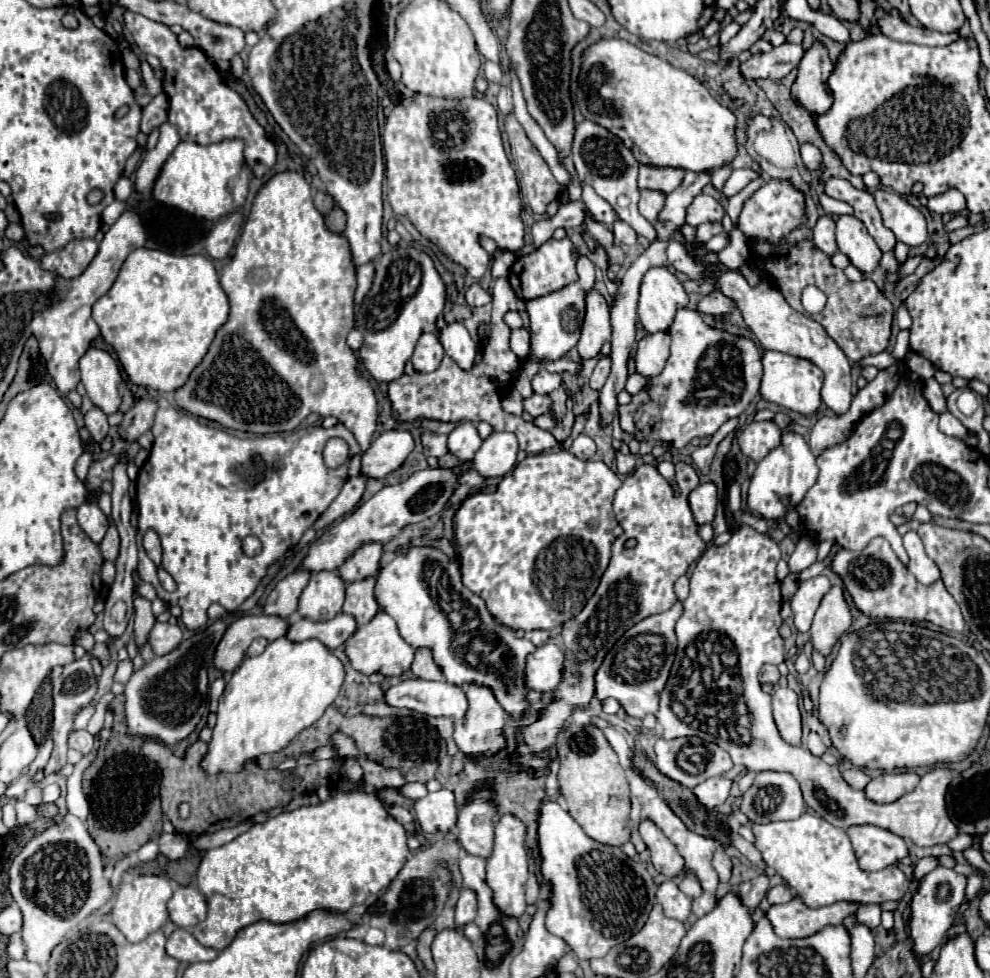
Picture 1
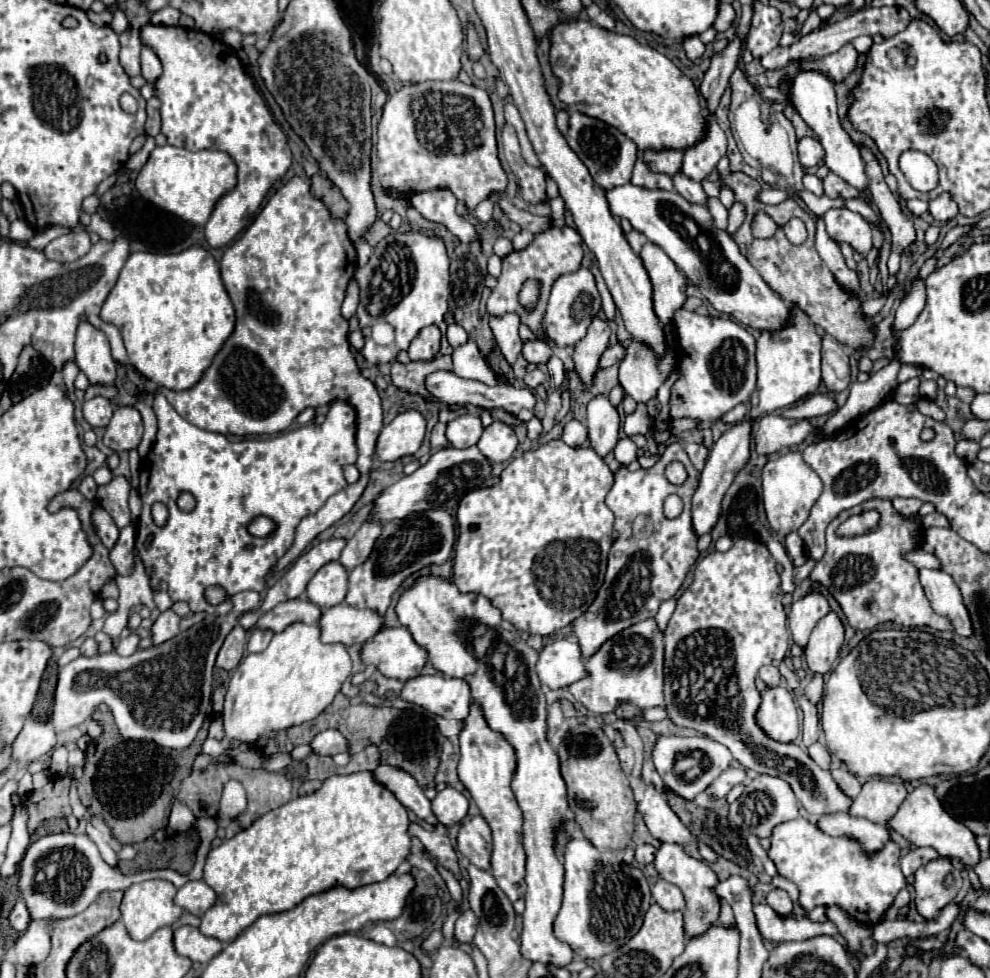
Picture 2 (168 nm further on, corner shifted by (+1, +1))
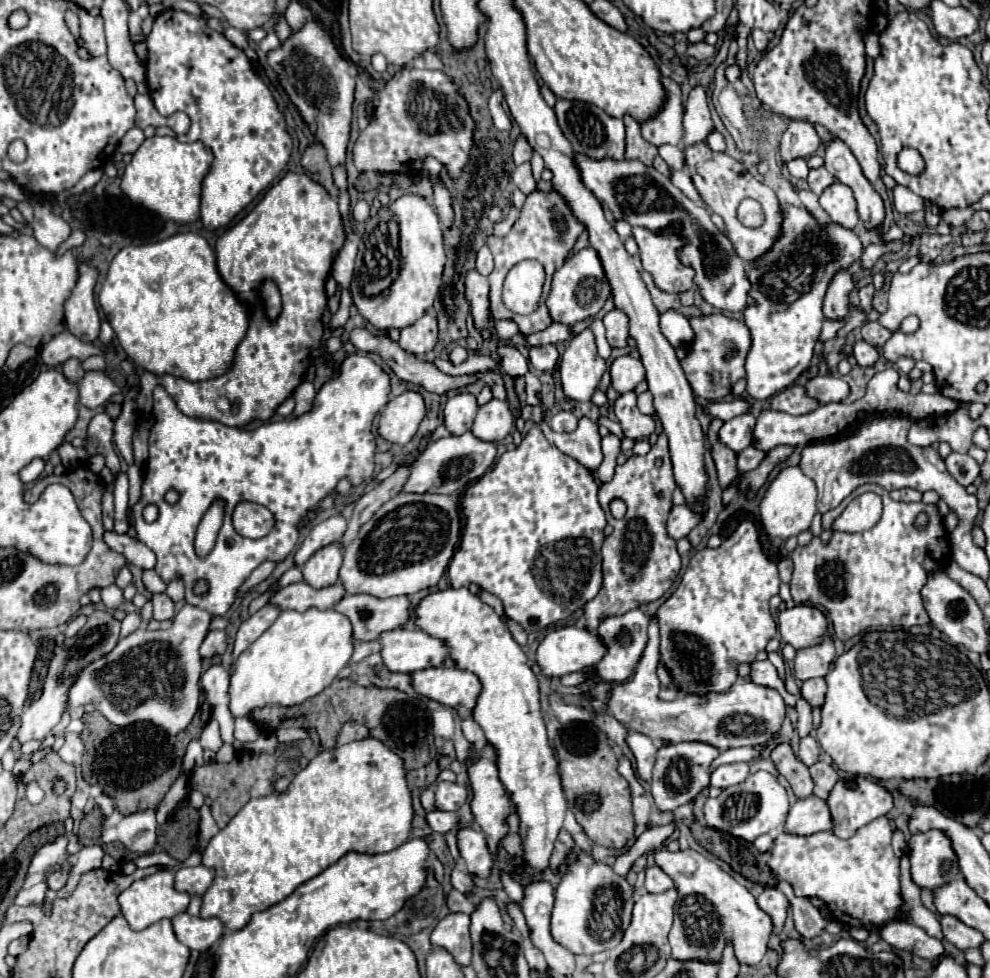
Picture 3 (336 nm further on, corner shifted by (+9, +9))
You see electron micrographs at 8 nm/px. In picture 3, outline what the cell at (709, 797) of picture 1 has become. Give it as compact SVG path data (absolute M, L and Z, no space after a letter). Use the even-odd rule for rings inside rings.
M732 763L732 765L720 765L712 771L712 779L710 785L712 787L732 787L742 783L746 777L750 775L750 765L748 763Z

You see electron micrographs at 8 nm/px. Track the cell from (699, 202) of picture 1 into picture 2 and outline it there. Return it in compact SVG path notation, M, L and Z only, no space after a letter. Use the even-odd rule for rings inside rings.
M676 173L674 175L674 189L688 201L688 203L694 203L694 205L702 205L702 207L708 207L708 195L704 193L702 185L684 177L684 173Z

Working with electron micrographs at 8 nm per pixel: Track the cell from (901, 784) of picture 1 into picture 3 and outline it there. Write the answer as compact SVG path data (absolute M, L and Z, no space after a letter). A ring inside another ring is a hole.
M856 775L856 777L848 777L848 779L840 779L834 789L830 791L828 799L828 809L832 815L832 833L838 835L840 839L848 839L850 835L854 835L860 827L864 827L866 823L886 815L892 809L892 797L890 793L880 787L876 781L864 777L864 775Z

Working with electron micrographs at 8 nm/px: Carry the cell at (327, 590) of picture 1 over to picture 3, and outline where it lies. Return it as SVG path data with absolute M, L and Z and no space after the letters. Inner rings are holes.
M336 543L318 549L304 565L304 581L314 589L322 589L338 583L338 571L342 565L342 551Z

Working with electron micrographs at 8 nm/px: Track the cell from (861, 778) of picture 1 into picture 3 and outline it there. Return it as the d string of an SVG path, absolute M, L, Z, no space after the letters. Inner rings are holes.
M816 761L814 765L810 765L810 775L814 779L814 795L820 799L826 799L830 789L838 781L836 769L824 761Z

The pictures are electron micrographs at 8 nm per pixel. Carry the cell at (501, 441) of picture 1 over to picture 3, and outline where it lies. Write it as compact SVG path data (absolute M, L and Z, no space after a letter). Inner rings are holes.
M490 399L478 409L472 433L482 441L502 441L514 429L514 415L506 401Z

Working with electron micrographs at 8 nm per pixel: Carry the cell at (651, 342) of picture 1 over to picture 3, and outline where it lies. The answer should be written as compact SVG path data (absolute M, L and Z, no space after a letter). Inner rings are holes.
M624 355L612 363L610 375L612 375L612 387L622 395L632 391L646 377L646 371L640 359Z

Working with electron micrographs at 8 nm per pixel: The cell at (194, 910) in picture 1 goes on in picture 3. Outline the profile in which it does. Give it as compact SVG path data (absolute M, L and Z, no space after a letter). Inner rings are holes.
M196 865L196 867L182 867L176 871L176 889L186 891L190 895L204 895L204 891L212 885L214 871Z

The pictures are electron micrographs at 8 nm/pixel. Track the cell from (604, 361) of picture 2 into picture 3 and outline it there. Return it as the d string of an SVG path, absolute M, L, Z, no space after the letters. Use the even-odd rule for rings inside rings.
M610 311L606 317L604 317L604 325L606 325L606 337L608 337L608 343L612 347L626 347L628 343L628 319L626 319L626 313L624 311Z

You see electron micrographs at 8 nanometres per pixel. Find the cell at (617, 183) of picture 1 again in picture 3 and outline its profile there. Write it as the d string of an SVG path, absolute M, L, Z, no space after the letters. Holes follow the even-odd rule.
M558 99L554 105L558 125L564 133L564 137L572 143L572 149L582 155L590 155L592 159L622 159L624 157L624 123L622 119L614 119L606 115L600 107L594 107L592 103L582 103L582 101L568 101L568 99Z

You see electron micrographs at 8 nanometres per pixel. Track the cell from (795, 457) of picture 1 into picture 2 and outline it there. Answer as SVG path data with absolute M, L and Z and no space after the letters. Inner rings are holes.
M786 451L778 457L770 457L762 467L762 501L770 529L780 537L786 537L790 531L796 531L808 517L810 507L822 491L822 481L816 471L802 459L798 451Z

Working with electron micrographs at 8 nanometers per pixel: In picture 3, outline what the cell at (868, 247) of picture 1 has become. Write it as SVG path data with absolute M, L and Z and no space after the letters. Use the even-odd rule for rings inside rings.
M834 181L820 195L820 205L834 223L838 223L846 229L854 229L858 225L858 211L856 211L856 203L854 203L854 193L844 183Z

